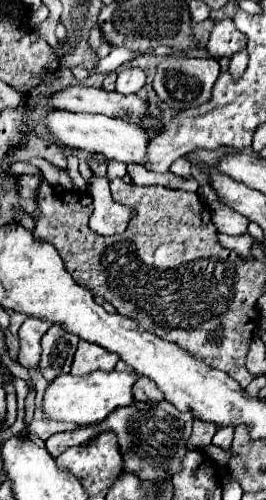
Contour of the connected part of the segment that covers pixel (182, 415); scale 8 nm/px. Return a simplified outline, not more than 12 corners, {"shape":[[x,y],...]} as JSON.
{"shape":[[135,400],[99,424],[49,436],[53,456],[101,432],[123,470],[161,484],[179,472],[191,412]]}

